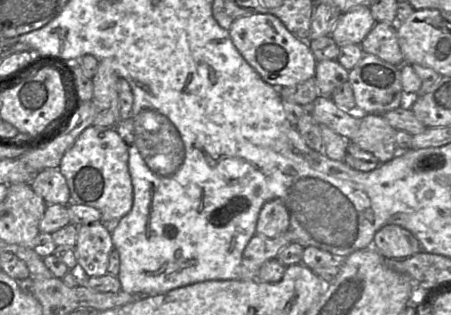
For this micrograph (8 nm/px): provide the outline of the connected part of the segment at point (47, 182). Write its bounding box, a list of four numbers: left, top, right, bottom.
[30,168,71,205]

